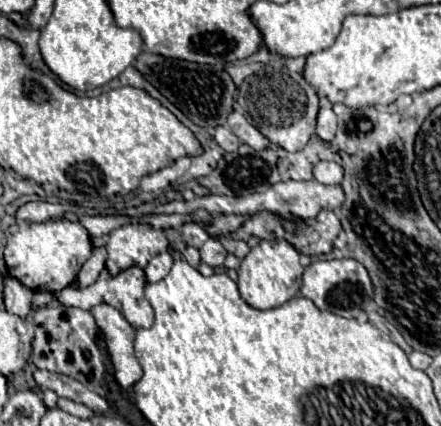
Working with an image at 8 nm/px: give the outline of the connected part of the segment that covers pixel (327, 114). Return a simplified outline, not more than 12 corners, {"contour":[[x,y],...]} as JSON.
{"contour":[[321,98],[317,136],[335,138],[337,116],[327,98]]}

